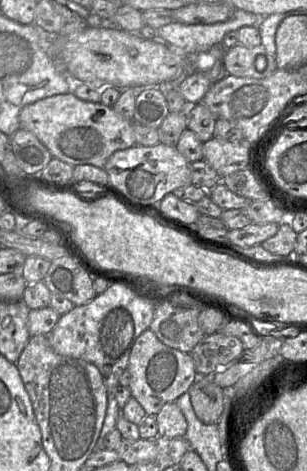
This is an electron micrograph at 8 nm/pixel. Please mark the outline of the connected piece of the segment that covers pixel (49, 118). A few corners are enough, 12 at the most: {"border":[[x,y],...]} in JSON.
{"border":[[73,93],[25,105],[21,128],[72,166],[136,145],[132,121]]}

